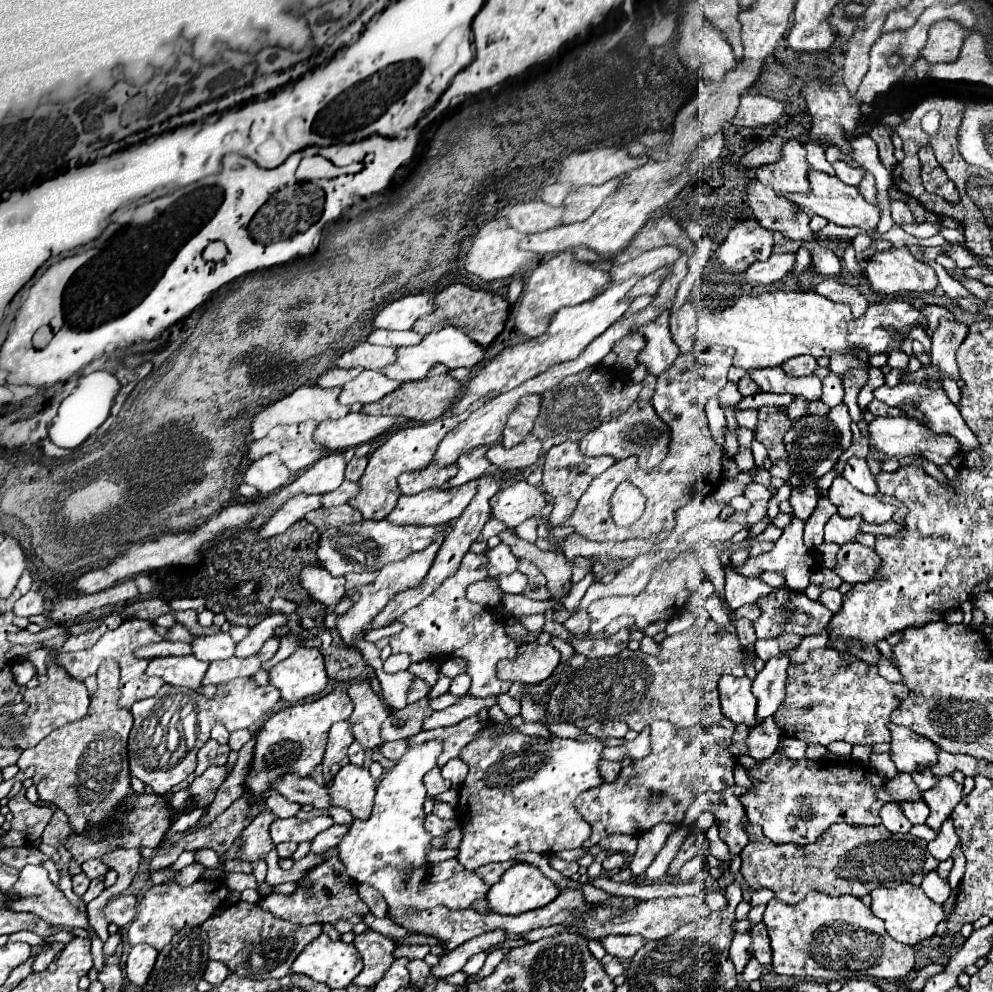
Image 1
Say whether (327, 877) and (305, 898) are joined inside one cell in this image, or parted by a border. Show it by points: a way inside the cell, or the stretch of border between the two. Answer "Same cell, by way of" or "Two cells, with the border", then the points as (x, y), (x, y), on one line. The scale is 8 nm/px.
Same cell, by way of (318, 887)

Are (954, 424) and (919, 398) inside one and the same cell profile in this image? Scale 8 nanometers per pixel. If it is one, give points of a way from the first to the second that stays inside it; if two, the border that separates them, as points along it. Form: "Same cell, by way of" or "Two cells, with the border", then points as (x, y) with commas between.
Same cell, by way of (929, 410)

